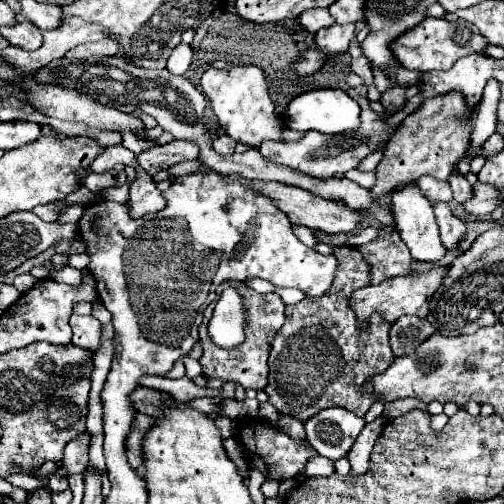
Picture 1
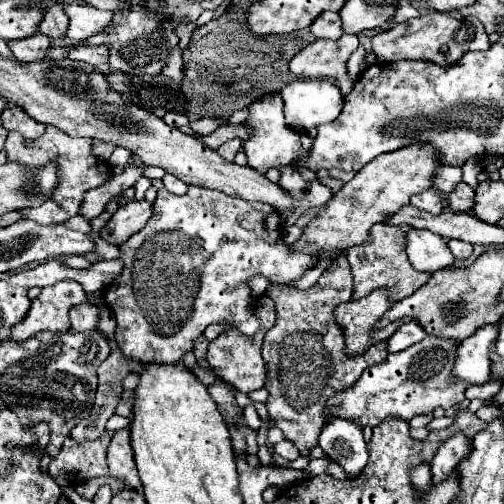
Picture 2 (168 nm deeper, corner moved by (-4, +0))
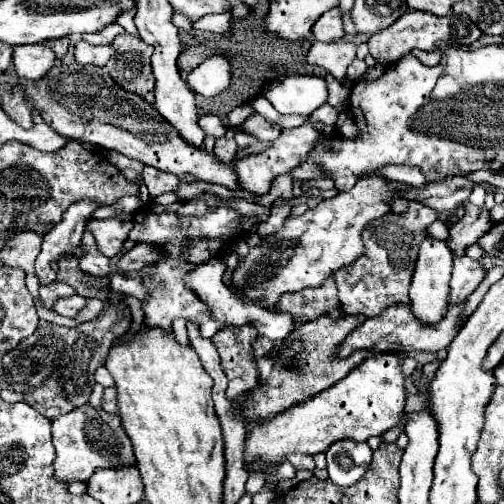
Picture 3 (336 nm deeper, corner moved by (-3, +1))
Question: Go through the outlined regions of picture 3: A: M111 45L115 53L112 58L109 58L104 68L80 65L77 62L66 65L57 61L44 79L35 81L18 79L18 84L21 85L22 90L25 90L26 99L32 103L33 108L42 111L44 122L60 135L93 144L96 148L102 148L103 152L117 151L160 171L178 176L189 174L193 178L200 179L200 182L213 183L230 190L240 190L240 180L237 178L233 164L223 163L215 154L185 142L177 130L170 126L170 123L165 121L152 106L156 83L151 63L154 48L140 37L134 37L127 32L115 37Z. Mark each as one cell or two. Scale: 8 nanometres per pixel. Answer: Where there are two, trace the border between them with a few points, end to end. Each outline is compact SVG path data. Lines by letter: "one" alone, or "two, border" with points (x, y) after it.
A: two, border (104, 67), (106, 72), (124, 90), (137, 94), (151, 104)

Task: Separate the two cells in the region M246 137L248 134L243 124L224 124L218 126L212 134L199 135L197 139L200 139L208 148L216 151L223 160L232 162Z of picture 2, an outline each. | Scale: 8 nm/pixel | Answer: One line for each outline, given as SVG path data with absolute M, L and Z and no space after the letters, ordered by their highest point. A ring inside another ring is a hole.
M224 124L218 126L212 134L207 136L199 135L197 139L200 139L203 144L216 151L222 144L227 142L227 140L233 140L233 138L238 138L244 140L248 137L246 127L243 124L233 125L233 124Z
M233 138L233 140L227 140L222 146L216 150L216 152L220 155L223 160L227 160L232 162L234 160L234 156L238 152L238 149L241 148L243 140L238 138Z

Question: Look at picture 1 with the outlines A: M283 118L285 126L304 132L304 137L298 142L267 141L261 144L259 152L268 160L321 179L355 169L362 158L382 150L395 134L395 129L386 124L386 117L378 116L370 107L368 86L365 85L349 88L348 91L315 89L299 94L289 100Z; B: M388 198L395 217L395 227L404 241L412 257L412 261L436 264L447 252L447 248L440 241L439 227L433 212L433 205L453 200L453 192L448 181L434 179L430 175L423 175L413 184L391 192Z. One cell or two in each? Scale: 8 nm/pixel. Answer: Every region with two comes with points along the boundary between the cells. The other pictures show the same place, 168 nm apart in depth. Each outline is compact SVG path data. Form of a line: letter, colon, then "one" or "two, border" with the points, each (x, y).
A: two, border (347, 91), (360, 109), (356, 128), (337, 134), (317, 130), (304, 133)
B: two, border (415, 183), (415, 186), (432, 205)

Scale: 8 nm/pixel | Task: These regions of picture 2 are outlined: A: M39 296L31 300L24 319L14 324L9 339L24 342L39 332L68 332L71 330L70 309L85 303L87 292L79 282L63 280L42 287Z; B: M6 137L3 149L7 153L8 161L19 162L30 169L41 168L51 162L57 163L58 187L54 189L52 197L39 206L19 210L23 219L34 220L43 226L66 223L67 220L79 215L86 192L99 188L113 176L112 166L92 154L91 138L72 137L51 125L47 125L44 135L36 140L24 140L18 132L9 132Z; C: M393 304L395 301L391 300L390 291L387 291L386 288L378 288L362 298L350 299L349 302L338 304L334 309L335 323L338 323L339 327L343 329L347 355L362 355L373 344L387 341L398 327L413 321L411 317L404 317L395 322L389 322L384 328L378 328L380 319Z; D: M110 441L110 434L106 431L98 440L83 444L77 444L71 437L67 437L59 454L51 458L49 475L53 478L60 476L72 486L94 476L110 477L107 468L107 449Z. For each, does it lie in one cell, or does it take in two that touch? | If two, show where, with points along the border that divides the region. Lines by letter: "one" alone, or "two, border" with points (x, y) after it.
A: one
B: one
C: one
D: one

